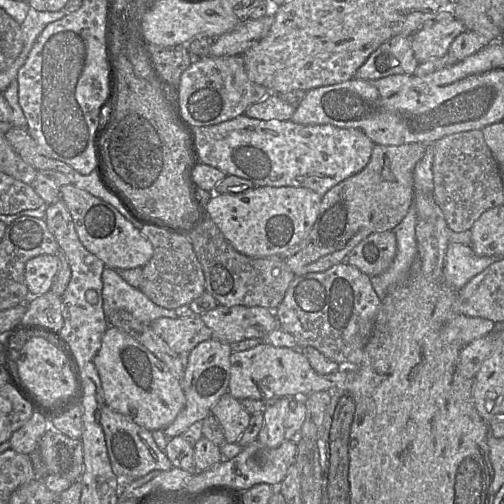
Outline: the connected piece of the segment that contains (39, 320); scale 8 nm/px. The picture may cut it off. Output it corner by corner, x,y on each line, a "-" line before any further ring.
48,291
28,300
27,310
22,318
21,326
43,325
61,330
63,324
61,296

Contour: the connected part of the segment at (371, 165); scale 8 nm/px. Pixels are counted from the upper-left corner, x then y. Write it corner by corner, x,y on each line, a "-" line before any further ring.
374,144
368,164
358,173
339,182
323,196
315,224
307,236
282,257
296,276
311,272
324,272
346,260
347,254
365,237
377,231
393,230
407,214
414,196
414,169
423,157
427,144
402,145

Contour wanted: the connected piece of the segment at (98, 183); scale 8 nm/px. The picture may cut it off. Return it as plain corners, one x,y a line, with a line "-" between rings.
99,168
93,170
89,175
82,175
74,172
73,181
76,187
83,189
91,195
109,203
116,208
128,221
130,221
137,229
142,228
133,217
135,217
127,206
123,203
118,195
113,193
102,179

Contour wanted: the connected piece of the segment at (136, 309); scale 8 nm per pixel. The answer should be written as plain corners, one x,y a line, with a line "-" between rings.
105,266
102,273
103,309
107,321
112,311
128,311
139,322
150,324
152,321
168,317
177,318
174,309
166,309
154,304
140,289
129,285
116,270

